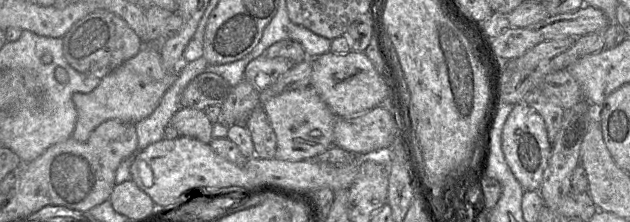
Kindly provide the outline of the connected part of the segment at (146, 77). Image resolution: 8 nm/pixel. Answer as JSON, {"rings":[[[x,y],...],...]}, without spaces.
{"rings":[[[144,45],[134,57],[103,77],[92,92],[86,94],[76,92],[72,95],[77,110],[77,121],[72,138],[85,142],[100,124],[110,119],[136,124],[147,118],[158,107],[177,77],[178,74],[170,73],[165,69],[160,52],[155,45]]]}

